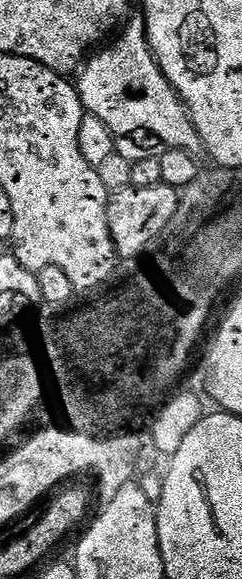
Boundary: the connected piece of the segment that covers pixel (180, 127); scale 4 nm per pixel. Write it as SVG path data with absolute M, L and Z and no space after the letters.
M129 18L123 29L110 47L101 48L85 62L77 76L77 93L85 112L102 121L112 133L115 152L128 161L157 157L165 149L199 150L198 131L188 117L188 108L156 62L143 18Z

